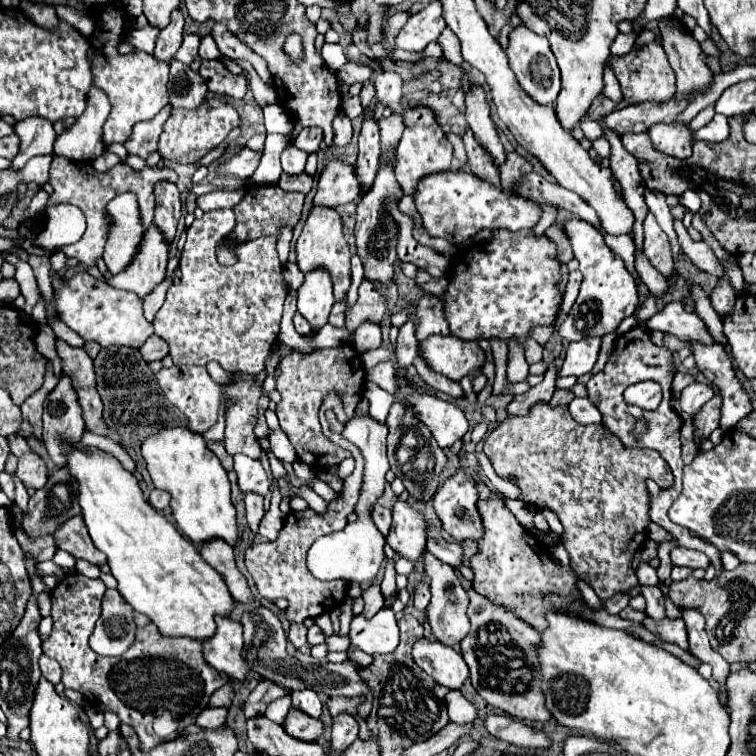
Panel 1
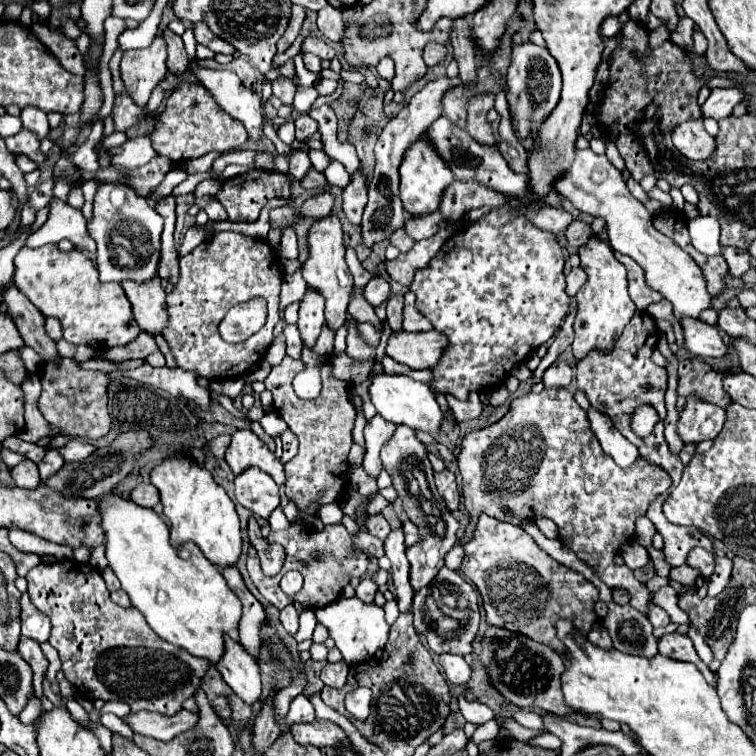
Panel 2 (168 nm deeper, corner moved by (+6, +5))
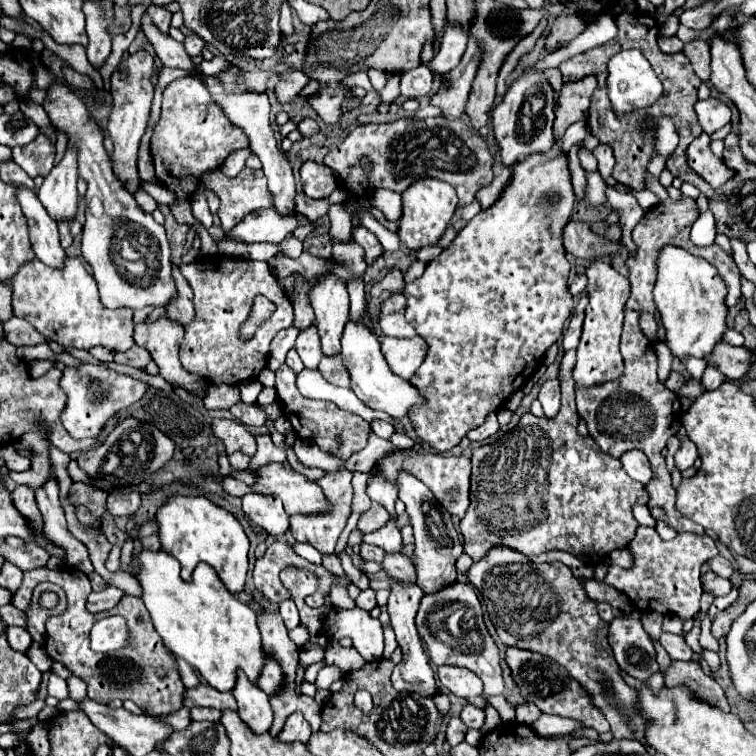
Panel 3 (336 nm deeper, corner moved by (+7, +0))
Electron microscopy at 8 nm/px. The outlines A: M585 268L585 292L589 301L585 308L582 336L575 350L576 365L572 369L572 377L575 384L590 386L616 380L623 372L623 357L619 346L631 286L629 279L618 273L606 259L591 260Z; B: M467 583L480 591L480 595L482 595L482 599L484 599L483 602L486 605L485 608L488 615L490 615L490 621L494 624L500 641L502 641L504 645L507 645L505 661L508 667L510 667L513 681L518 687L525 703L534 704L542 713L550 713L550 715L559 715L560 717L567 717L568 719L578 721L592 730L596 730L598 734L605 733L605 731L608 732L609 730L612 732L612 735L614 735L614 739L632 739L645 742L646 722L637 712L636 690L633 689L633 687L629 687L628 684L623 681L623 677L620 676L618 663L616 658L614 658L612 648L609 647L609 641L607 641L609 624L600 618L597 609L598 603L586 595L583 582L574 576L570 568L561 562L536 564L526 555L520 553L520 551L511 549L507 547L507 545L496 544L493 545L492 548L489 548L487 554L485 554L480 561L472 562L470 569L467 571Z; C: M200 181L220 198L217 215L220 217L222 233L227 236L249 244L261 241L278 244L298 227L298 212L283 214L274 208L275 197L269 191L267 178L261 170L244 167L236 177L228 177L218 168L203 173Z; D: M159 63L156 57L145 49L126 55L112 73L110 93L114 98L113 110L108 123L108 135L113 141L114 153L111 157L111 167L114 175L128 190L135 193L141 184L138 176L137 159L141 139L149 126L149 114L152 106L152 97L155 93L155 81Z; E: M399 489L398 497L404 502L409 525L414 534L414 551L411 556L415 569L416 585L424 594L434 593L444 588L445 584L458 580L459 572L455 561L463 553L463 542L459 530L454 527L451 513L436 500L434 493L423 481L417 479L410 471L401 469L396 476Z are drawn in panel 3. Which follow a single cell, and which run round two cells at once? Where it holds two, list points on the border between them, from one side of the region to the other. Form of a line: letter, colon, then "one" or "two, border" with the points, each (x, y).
A: one
B: two, border (507, 647), (526, 648), (553, 658), (591, 696), (593, 703), (607, 720), (609, 729)
C: two, border (273, 206), (252, 211), (227, 234)
D: one
E: one

